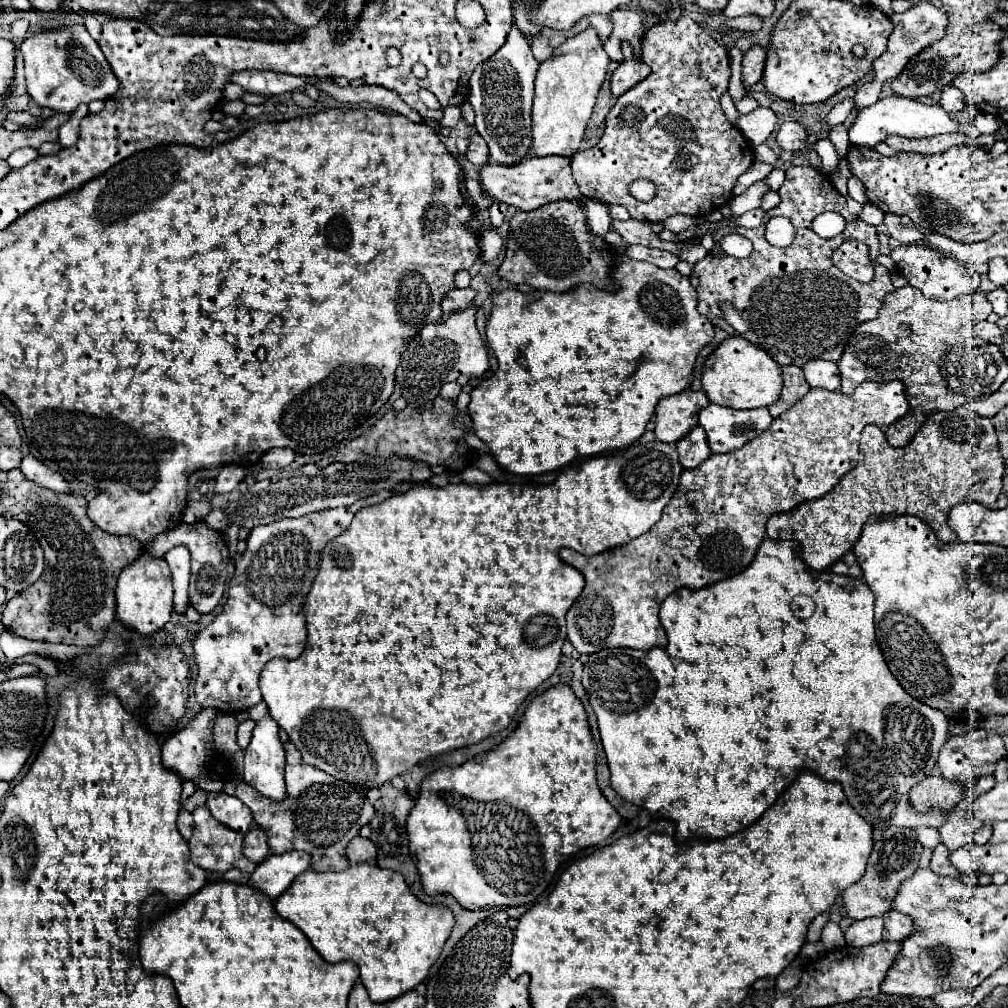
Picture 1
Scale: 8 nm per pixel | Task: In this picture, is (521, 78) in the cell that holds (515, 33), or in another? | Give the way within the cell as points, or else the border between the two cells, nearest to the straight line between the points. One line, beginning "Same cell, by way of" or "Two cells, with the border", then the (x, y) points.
Same cell, by way of (516, 56)

